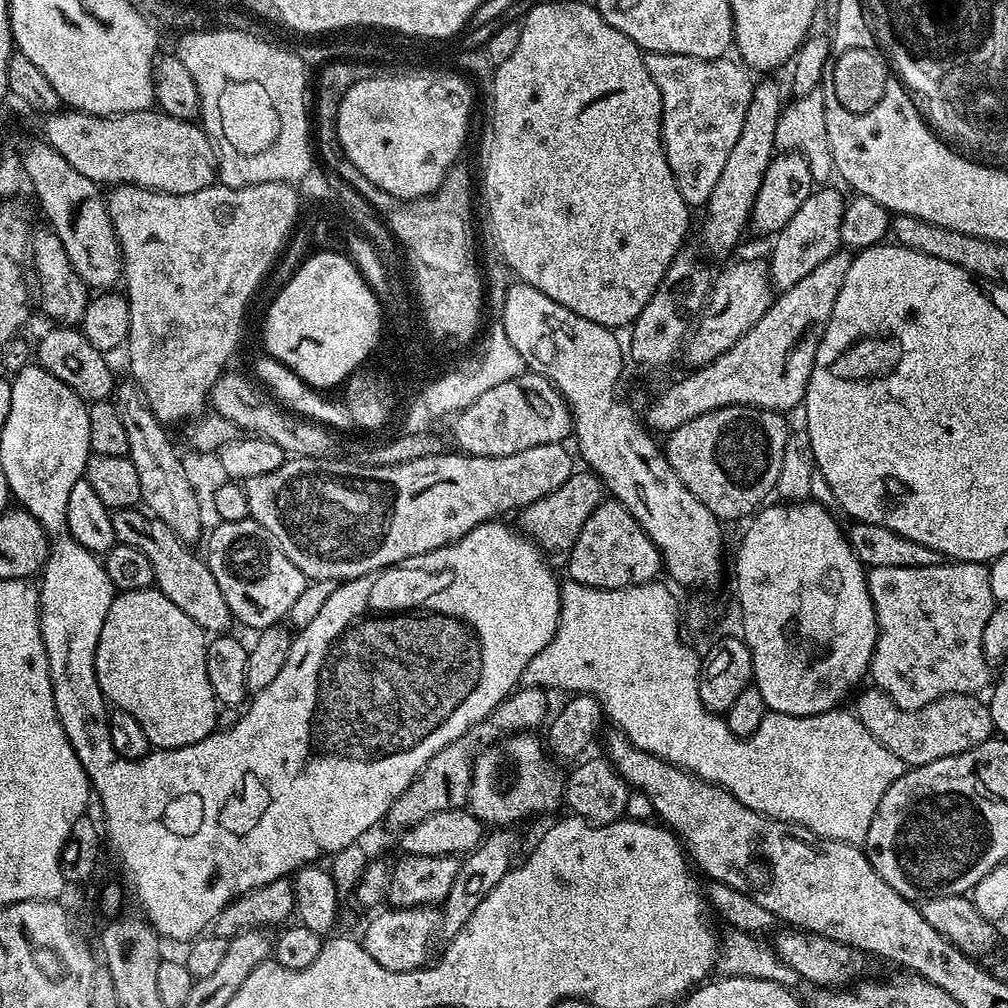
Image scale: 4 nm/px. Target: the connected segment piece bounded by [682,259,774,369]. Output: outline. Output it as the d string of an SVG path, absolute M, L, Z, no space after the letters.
M740 260L732 264L724 273L717 275L712 281L712 291L708 294L708 302L704 306L691 329L690 335L682 345L682 357L693 369L703 368L704 365L714 362L746 330L750 330L766 314L766 310L772 305L774 299L774 287L769 280L768 264L760 260Z

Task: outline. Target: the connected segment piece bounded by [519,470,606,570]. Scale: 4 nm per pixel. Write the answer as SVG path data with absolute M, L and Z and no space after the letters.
M591 470L583 471L573 471L571 478L558 486L558 490L546 494L546 498L538 498L538 502L526 506L519 513L519 527L524 535L534 541L536 547L544 553L545 560L556 570L567 565L570 550L574 550L574 542L578 542L578 534L582 534L582 526L586 526L586 518L594 514L594 510L606 496L606 489L600 483L599 476Z

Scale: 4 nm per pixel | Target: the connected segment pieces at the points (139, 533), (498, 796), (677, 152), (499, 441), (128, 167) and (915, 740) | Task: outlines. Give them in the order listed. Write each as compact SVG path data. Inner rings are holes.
M139 507L115 509L112 521L119 543L134 546L150 558L150 566L154 566L155 587L166 594L182 614L190 614L190 618L194 618L194 622L198 622L208 634L224 634L231 629L228 627L234 624L232 611L226 606L226 598L222 598L222 590L218 590L218 582L203 555L195 556L191 552L193 549L181 541L166 522Z
M531 731L505 735L475 753L467 807L488 826L516 826L519 820L552 812L561 807L566 779L555 763L545 741Z
M649 52L644 57L646 70L654 86L658 86L662 94L660 136L664 139L664 153L674 174L674 182L678 182L678 190L689 206L707 205L710 190L714 182L718 182L718 174L722 174L722 166L726 166L726 158L730 150L734 150L734 142L738 142L738 134L742 134L742 122L746 122L746 108L750 106L754 80L748 77L749 69L743 63L733 60L732 58L703 60L686 54L661 52Z
M531 370L486 390L451 420L453 442L461 453L470 456L518 454L518 450L530 450L530 446L567 441L572 432L572 411L564 396L546 377Z
M57 110L45 120L42 136L46 143L78 174L98 185L133 184L166 194L194 194L217 183L218 152L199 123L179 120L159 110L121 116Z
M872 686L869 689L869 692L864 692L857 698L854 714L862 722L862 726L866 726L866 730L870 730L870 734L874 734L874 738L878 738L878 742L882 742L882 746L886 746L890 755L897 756L905 766L938 762L938 758L946 758L970 750L982 742L986 742L993 735L991 707L985 701L983 704L979 695L949 692L948 695L938 698L918 710L902 710L879 688Z

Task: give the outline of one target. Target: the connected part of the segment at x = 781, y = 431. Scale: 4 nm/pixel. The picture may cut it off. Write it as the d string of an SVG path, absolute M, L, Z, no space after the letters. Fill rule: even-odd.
M730 404L728 406L722 406L716 410L710 410L706 414L702 414L698 418L694 418L690 422L686 422L682 426L675 428L672 432L667 433L666 440L668 440L668 444L665 443L663 445L664 454L668 457L674 474L678 474L678 478L682 478L686 490L690 490L690 494L694 494L694 498L698 498L702 501L706 506L706 510L710 510L710 514L714 514L722 522L736 520L739 516L746 516L745 518L748 518L768 500L766 499L768 495L772 496L776 491L776 483L778 482L778 476L782 469L783 455L786 454L786 450L790 445L790 427L788 428L788 424L784 420L787 419L785 419L781 413L771 412L765 408L755 408L749 404Z

